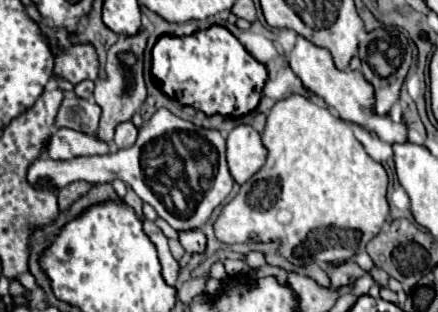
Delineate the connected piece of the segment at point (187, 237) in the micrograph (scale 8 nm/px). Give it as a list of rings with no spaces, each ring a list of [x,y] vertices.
[[[197,228],[179,232],[179,242],[185,248],[185,252],[189,252],[189,254],[205,250],[205,234],[201,230],[197,230]]]

